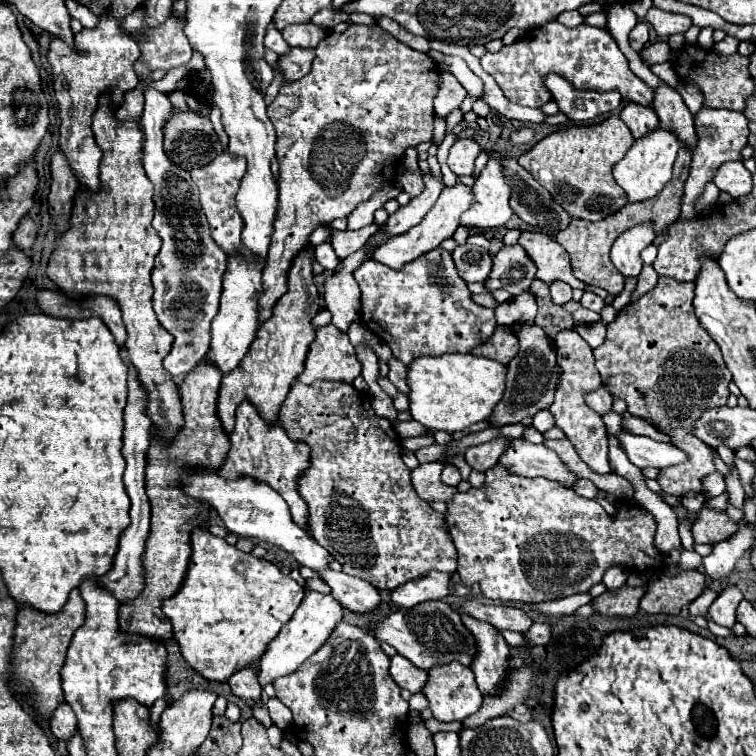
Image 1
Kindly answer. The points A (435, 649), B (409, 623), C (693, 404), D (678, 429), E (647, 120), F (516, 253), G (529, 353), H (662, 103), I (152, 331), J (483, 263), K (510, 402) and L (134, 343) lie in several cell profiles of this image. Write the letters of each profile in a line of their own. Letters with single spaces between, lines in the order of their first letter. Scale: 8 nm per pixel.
A B
C D
E
F
G K
H
I L
J

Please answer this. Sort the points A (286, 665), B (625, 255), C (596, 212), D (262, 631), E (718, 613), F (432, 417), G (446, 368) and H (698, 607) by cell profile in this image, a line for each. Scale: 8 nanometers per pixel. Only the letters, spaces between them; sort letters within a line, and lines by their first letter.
A
B
C
D
E
F G
H

